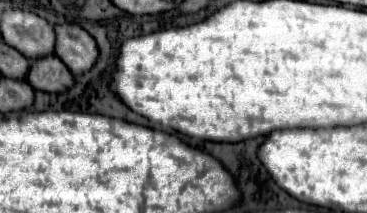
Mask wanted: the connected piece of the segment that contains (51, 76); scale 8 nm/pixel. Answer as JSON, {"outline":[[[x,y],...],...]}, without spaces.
{"outline":[[[47,55],[41,59],[35,59],[27,71],[25,81],[39,89],[39,91],[49,91],[49,93],[59,93],[67,89],[73,83],[71,71],[63,65],[63,61],[55,55]]]}

